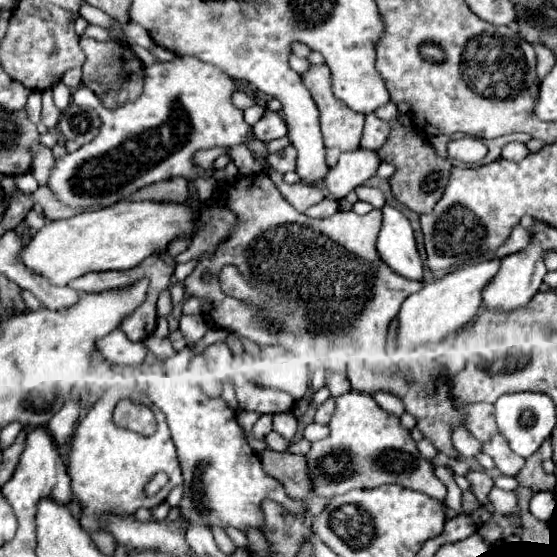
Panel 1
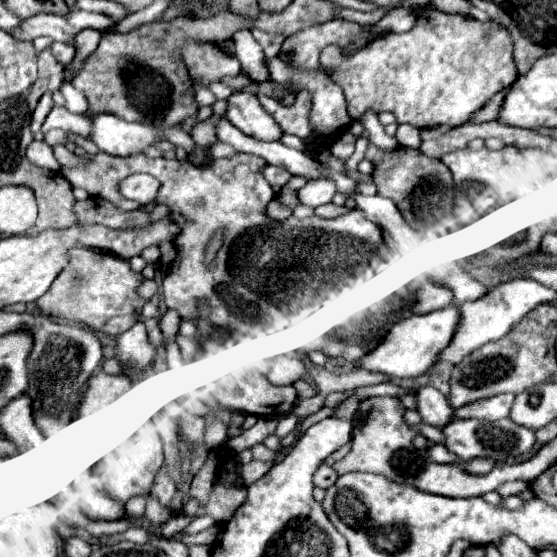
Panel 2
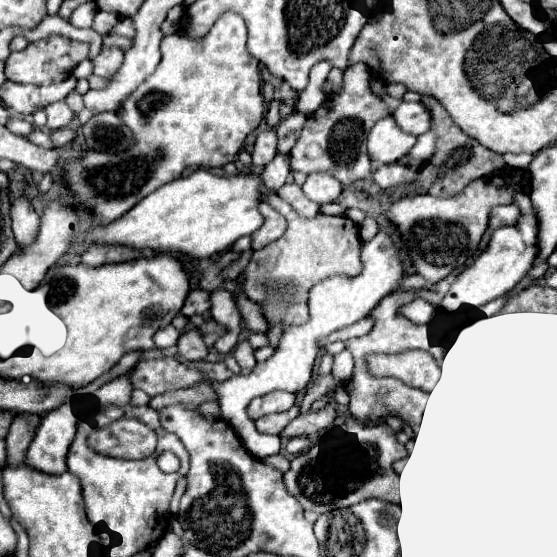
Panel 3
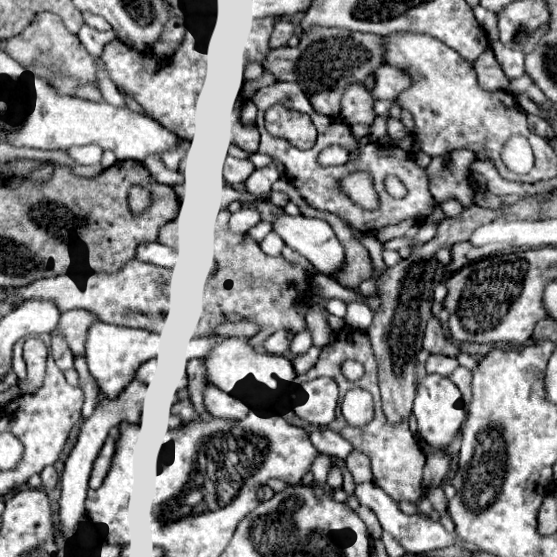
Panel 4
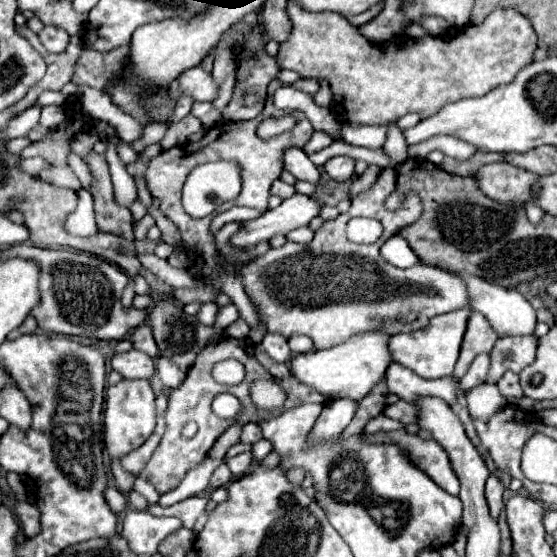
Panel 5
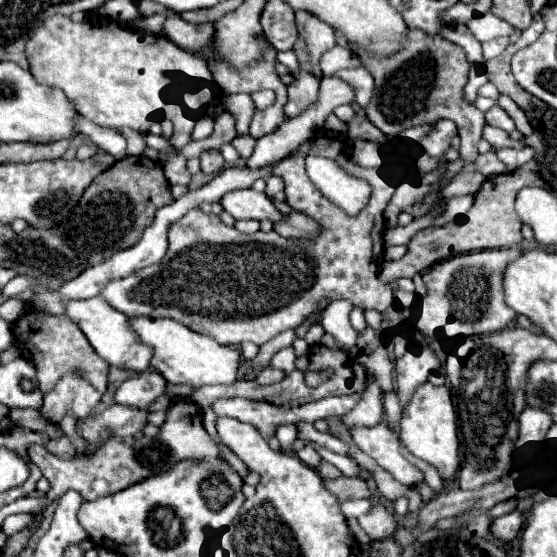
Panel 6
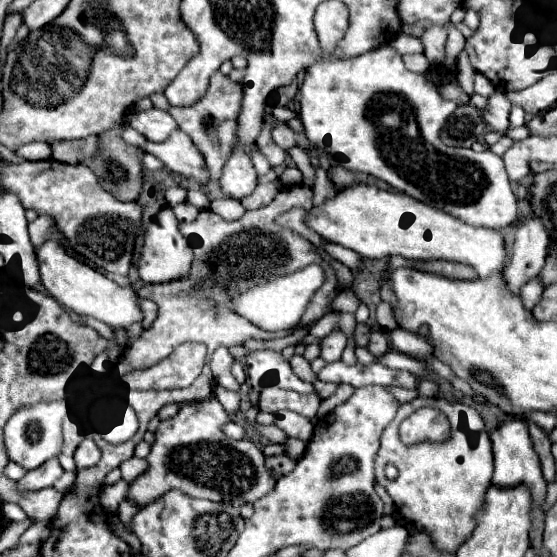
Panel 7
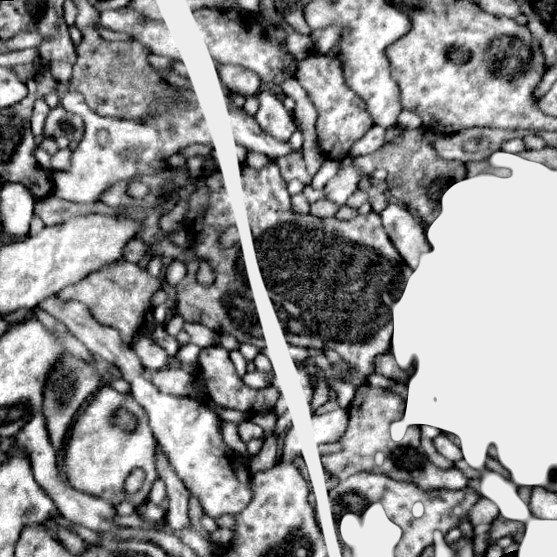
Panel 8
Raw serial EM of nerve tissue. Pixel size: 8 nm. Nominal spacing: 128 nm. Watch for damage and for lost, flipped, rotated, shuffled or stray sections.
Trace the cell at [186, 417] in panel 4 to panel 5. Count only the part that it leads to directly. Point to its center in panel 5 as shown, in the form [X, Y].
[407, 413]

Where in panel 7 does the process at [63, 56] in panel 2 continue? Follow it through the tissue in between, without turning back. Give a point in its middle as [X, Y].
[483, 87]

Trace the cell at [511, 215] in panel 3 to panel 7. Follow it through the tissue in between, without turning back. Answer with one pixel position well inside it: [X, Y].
[40, 229]

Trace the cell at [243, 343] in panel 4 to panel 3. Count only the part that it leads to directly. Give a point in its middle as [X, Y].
[512, 251]

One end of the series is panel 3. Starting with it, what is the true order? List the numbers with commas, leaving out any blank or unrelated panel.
3, 7, 1, 8, 2, 6, 5, 4

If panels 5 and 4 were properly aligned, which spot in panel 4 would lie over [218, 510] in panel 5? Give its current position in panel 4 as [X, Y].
[352, 512]

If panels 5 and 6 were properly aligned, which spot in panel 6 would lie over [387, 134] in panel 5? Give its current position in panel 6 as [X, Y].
[169, 134]

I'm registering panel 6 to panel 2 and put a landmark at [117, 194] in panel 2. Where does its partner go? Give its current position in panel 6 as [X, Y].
[433, 195]

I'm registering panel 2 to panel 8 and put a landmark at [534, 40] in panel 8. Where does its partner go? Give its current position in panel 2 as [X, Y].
[510, 41]

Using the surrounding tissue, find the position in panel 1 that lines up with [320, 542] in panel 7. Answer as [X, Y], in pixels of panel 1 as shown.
[241, 542]

